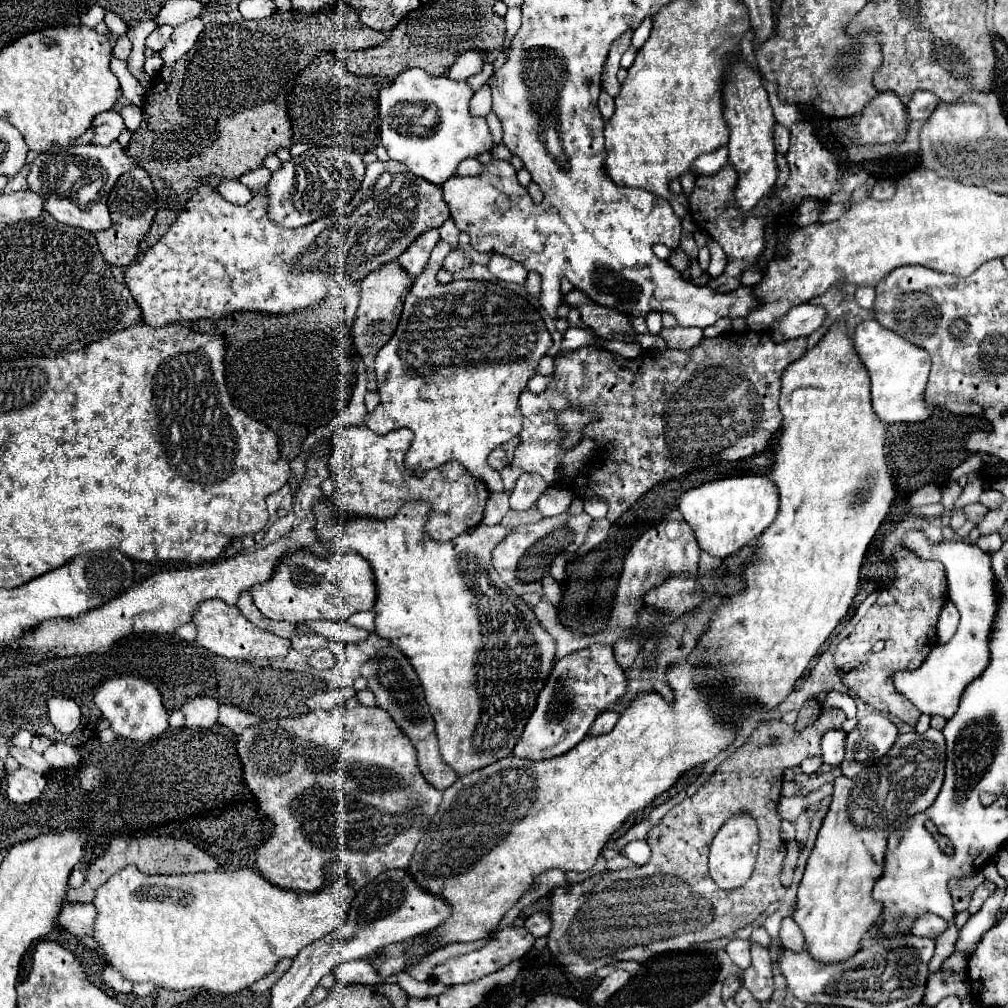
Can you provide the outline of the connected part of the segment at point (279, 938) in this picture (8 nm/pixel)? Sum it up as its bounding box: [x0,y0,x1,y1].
[93,865,355,993]

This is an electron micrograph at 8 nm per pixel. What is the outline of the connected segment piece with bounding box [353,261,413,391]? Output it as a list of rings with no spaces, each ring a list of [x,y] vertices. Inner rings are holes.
[[[397,261],[381,265],[377,271],[369,273],[361,281],[363,289],[361,289],[361,303],[357,309],[357,319],[353,323],[353,341],[355,341],[359,355],[363,357],[365,365],[367,365],[367,389],[369,391],[377,389],[377,379],[375,379],[375,369],[373,369],[375,355],[393,337],[399,317],[401,317],[401,311],[403,311],[405,295],[411,285],[413,285],[413,277],[407,275],[403,271],[403,267],[399,267]]]

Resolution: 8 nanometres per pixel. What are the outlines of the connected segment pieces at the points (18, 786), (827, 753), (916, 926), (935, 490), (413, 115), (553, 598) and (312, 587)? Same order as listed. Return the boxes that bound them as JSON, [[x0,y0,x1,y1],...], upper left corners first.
[[7,769,45,803],[821,731,845,765],[911,913,947,939],[907,485,942,506],[379,69,495,185],[543,573,561,609],[251,551,375,621]]

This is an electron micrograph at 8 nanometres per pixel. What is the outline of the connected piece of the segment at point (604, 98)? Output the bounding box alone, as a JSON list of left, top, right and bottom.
[599,91,615,121]

